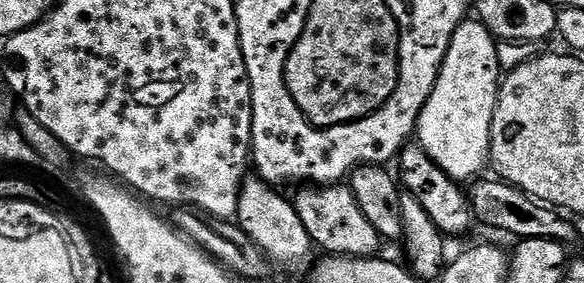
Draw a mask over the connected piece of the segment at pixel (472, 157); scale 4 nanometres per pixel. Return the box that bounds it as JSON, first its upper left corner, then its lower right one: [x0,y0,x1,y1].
[415,18,503,182]

